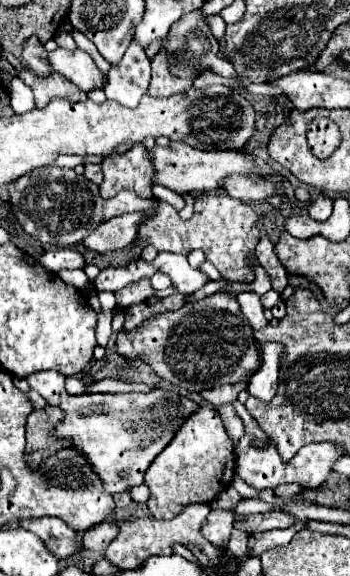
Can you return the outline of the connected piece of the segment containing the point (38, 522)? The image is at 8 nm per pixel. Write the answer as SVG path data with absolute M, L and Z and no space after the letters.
M51 516L27 518L27 520L19 522L19 526L33 532L35 536L39 536L41 542L45 542L45 546L59 558L69 558L71 554L75 554L81 548L77 532L71 530L59 518L51 518Z

